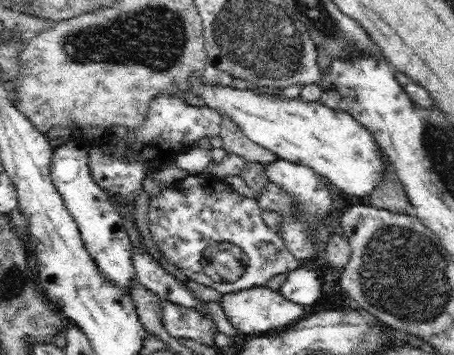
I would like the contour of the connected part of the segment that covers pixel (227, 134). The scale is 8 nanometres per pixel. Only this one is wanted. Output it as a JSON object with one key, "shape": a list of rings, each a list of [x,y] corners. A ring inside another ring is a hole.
{"shape":[[[221,115],[221,131],[219,137],[222,138],[223,148],[228,153],[234,153],[246,160],[246,163],[257,162],[262,165],[268,165],[271,162],[279,160],[276,154],[256,143],[253,143],[240,130],[238,125],[232,122],[232,118]]]}

